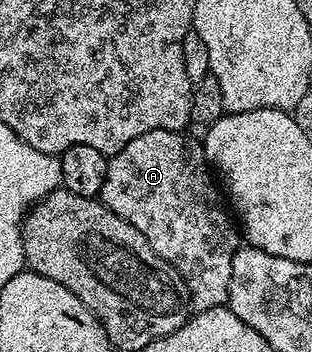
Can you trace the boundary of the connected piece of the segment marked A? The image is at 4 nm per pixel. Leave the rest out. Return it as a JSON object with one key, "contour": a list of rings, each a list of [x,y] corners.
{"contour":[[[151,131],[142,133],[142,137],[134,137],[130,145],[109,158],[106,181],[98,196],[101,203],[118,213],[122,221],[130,221],[130,225],[134,225],[134,229],[138,229],[138,233],[150,241],[150,249],[154,249],[158,257],[175,267],[176,272],[184,278],[191,310],[196,313],[227,304],[230,265],[234,261],[237,247],[242,243],[233,220],[230,215],[228,220],[228,215],[220,204],[220,195],[216,192],[212,179],[214,180],[214,175],[208,158],[204,156],[203,146],[197,140],[195,143],[188,133],[179,131]]]}

